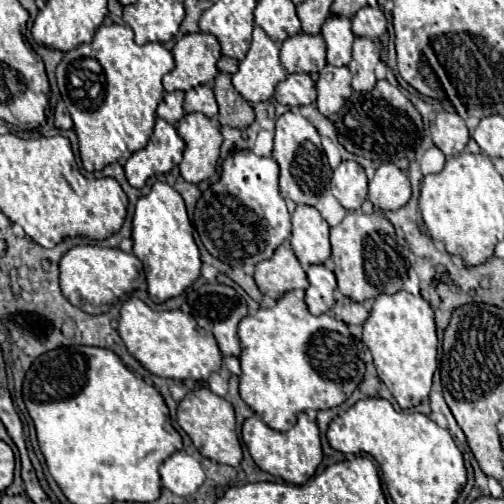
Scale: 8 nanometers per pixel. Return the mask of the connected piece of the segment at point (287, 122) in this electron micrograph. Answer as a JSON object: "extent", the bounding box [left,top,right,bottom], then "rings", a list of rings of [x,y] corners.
{"extent":[274,111,332,205],"rings":[[[292,111],[284,113],[276,121],[276,137],[274,137],[274,159],[280,165],[280,193],[286,199],[292,199],[298,205],[316,205],[322,193],[328,191],[332,169],[324,155],[320,135],[316,127],[302,115],[294,115]]]}

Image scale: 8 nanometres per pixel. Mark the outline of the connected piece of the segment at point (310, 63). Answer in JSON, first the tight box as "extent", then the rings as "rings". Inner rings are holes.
{"extent":[280,35,326,73],"rings":[[[296,35],[282,43],[280,61],[288,73],[316,73],[326,65],[326,43],[322,35]]]}

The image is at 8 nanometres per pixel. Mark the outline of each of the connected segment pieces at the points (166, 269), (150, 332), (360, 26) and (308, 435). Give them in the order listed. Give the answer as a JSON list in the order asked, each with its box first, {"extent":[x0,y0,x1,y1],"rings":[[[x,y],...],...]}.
[{"extent":[132,183,200,303],"rings":[[[154,183],[152,191],[138,199],[136,215],[132,223],[134,255],[144,263],[148,281],[148,293],[154,303],[164,303],[170,297],[178,297],[200,277],[200,251],[192,237],[192,225],[186,213],[182,195],[168,183]]]},{"extent":[118,297,222,381],"rings":[[[130,297],[120,311],[118,333],[128,351],[158,377],[176,381],[192,377],[196,381],[206,381],[212,373],[220,371],[222,353],[216,339],[206,329],[200,329],[196,319],[184,311],[154,311],[138,297]]]},{"extent":[352,7,386,39],"rings":[[[362,7],[354,17],[352,17],[352,31],[358,37],[368,37],[368,39],[378,39],[386,33],[386,17],[380,9],[372,7]]]},{"extent":[242,413,322,485],"rings":[[[300,413],[298,423],[286,433],[270,429],[258,415],[254,415],[254,417],[246,419],[242,425],[242,441],[246,443],[254,463],[262,471],[268,471],[274,477],[282,477],[286,483],[294,483],[294,485],[308,483],[308,479],[316,473],[316,467],[322,461],[318,425],[316,425],[316,421],[310,421],[306,413]]]}]

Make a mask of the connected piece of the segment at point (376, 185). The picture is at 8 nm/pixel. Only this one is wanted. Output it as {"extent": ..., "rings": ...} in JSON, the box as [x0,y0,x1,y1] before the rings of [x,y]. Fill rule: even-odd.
{"extent":[368,163,412,211],"rings":[[[394,163],[380,165],[368,185],[368,199],[374,203],[374,207],[380,207],[382,211],[396,211],[404,207],[410,197],[412,189],[406,173]]]}

